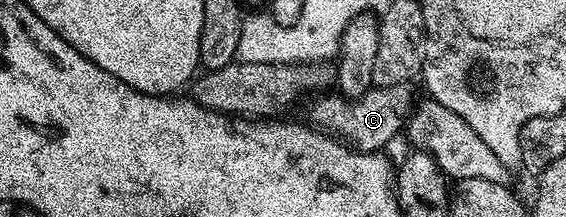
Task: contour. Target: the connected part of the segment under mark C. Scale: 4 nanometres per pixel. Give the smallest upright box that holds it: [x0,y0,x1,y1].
[309,85,416,152]

